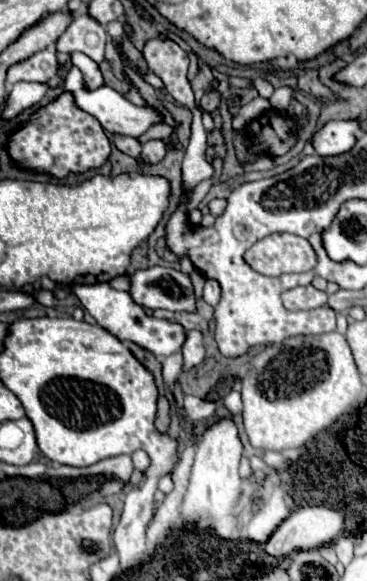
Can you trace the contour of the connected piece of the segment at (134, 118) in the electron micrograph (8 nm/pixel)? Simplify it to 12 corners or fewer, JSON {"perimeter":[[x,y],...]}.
{"perimeter":[[75,66],[64,90],[108,134],[142,136],[160,122],[106,86],[86,88]]}

